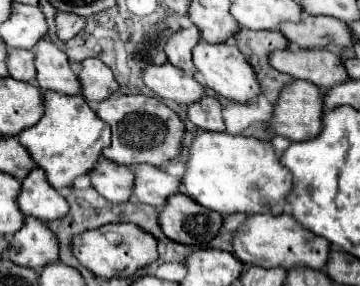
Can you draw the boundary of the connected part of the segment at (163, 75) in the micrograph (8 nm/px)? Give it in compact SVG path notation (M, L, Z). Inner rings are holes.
M153 64L143 70L143 82L145 86L155 92L159 98L191 104L197 102L203 96L203 86L193 78L183 74L183 70L171 66L171 64Z

